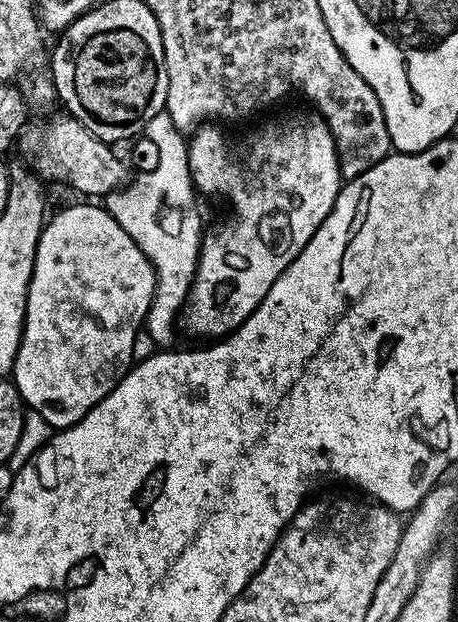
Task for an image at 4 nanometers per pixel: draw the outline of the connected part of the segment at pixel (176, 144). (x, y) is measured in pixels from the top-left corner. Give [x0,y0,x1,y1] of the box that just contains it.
[105,112,205,348]

